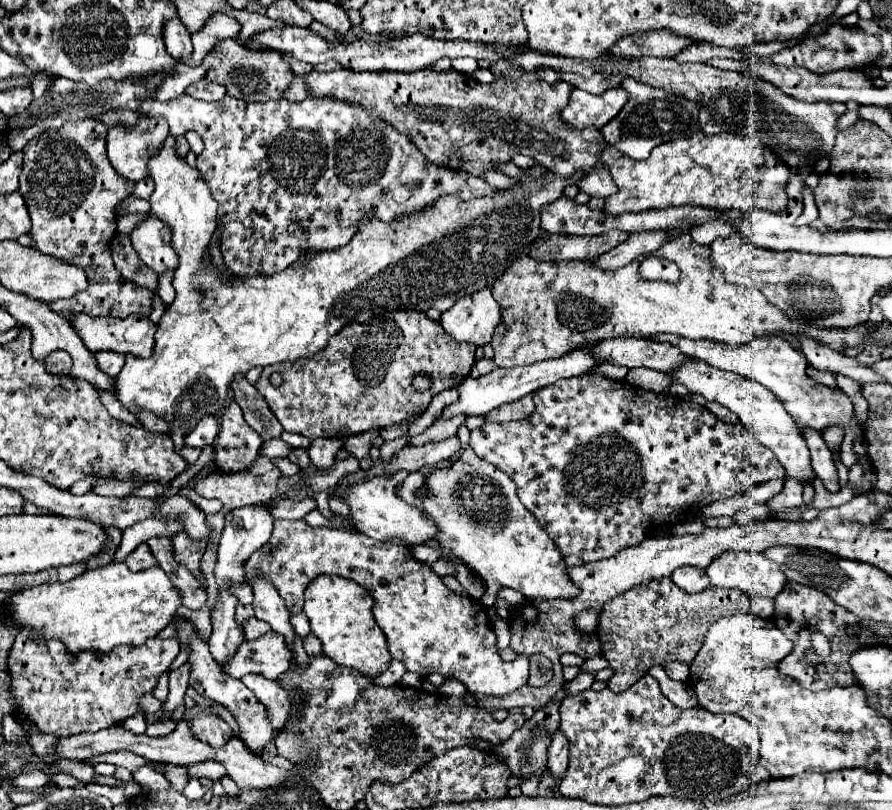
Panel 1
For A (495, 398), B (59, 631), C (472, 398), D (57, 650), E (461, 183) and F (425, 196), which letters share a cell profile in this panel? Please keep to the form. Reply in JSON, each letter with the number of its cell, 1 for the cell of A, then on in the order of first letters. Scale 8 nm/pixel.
{"A":1,"B":2,"C":1,"D":3,"E":4,"F":4}

